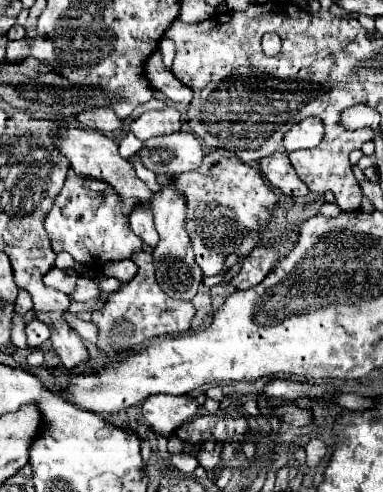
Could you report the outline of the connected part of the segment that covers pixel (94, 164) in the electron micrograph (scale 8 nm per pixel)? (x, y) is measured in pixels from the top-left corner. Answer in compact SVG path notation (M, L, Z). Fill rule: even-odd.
M64 125L62 127L62 137L58 137L58 149L62 149L62 153L70 159L72 169L84 177L84 179L98 179L108 183L120 197L122 201L122 213L130 215L134 211L134 207L144 205L150 207L150 199L152 199L152 191L146 187L144 181L140 181L134 173L134 167L122 159L118 155L118 145L104 137L98 131L86 131L86 129L76 129L72 125Z

